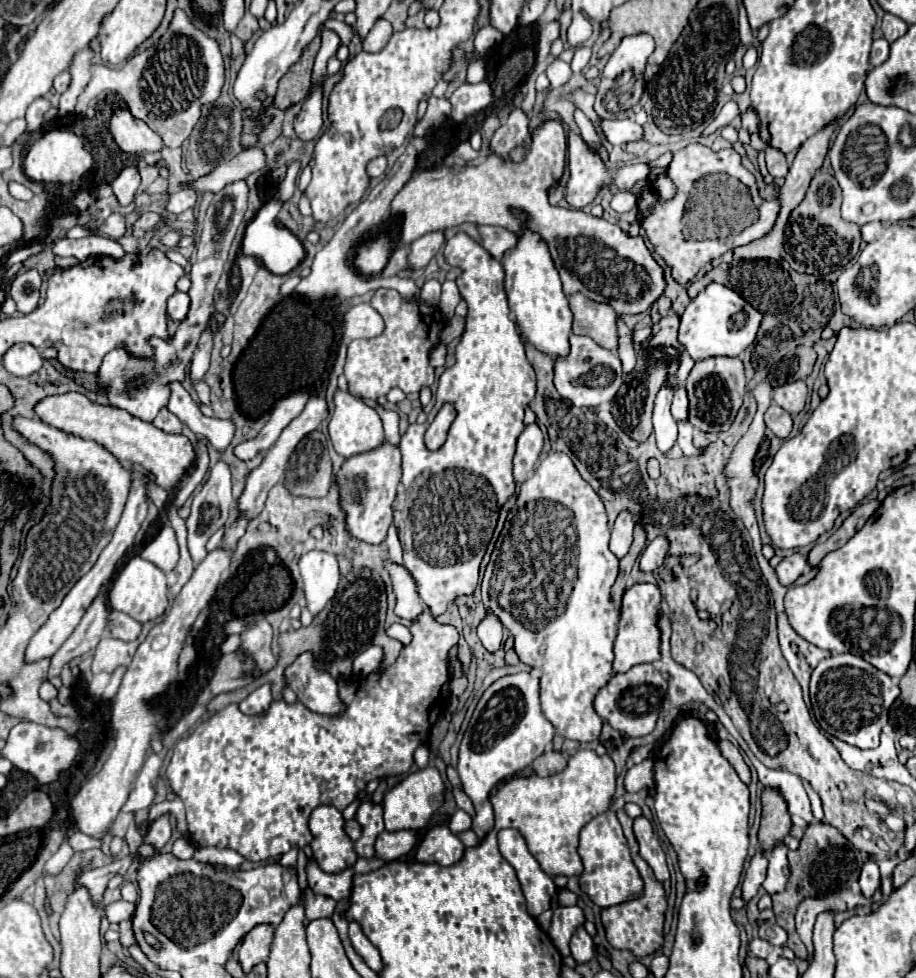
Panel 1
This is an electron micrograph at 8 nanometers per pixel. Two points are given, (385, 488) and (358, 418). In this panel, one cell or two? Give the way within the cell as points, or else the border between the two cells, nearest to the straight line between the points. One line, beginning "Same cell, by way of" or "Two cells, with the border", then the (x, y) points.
Two cells, with the border (343, 459), (352, 457), (354, 454), (364, 453), (368, 450), (376, 449), (376, 446), (383, 445), (385, 441)

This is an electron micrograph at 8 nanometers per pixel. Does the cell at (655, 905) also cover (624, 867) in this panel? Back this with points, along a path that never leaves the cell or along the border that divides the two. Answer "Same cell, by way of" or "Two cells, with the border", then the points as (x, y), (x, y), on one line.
Two cells, with the border (602, 909), (629, 902), (629, 899), (640, 899), (644, 893), (644, 881), (632, 860), (626, 837), (616, 813)

